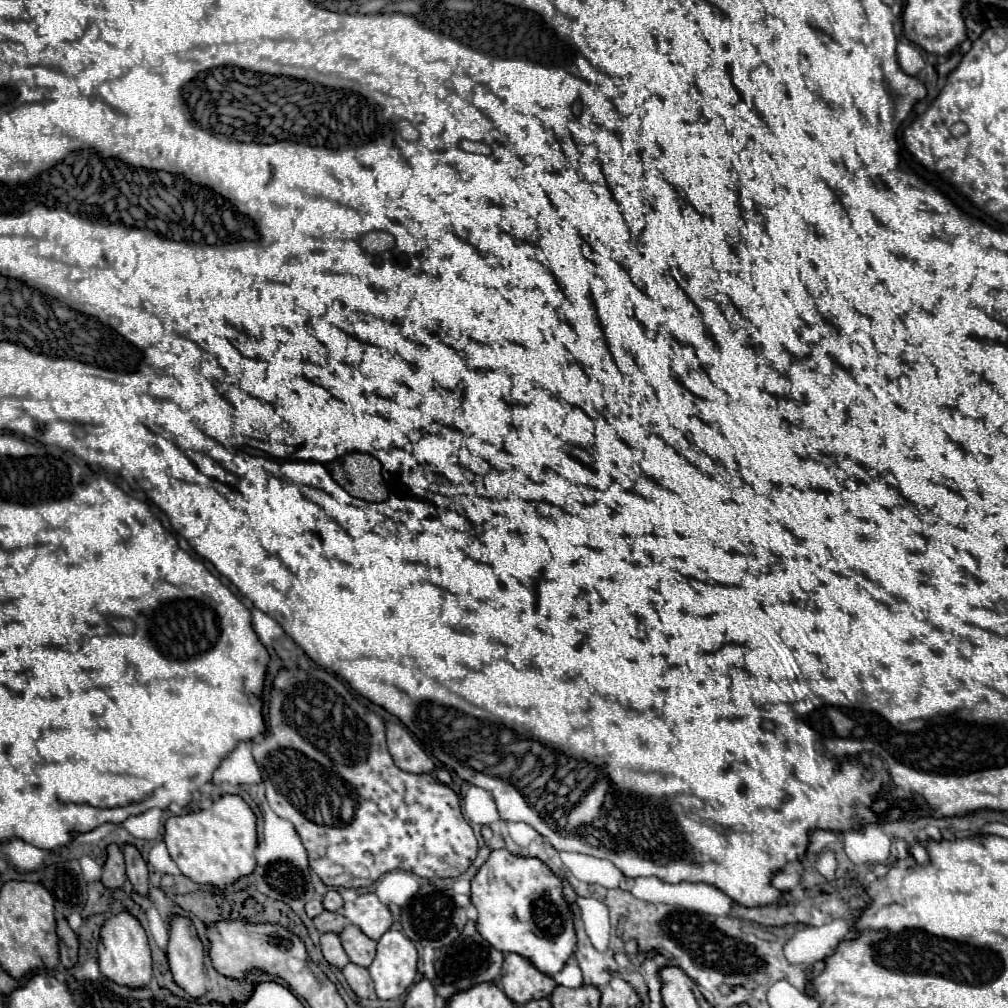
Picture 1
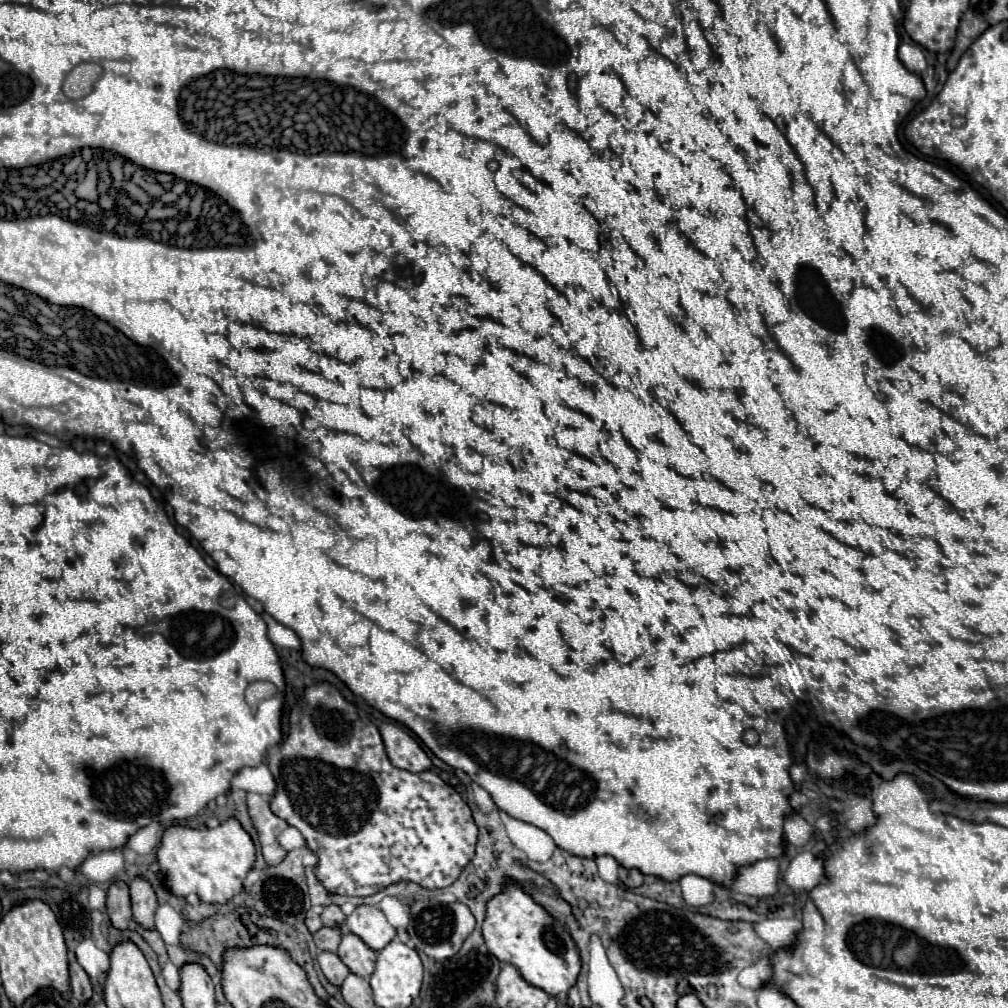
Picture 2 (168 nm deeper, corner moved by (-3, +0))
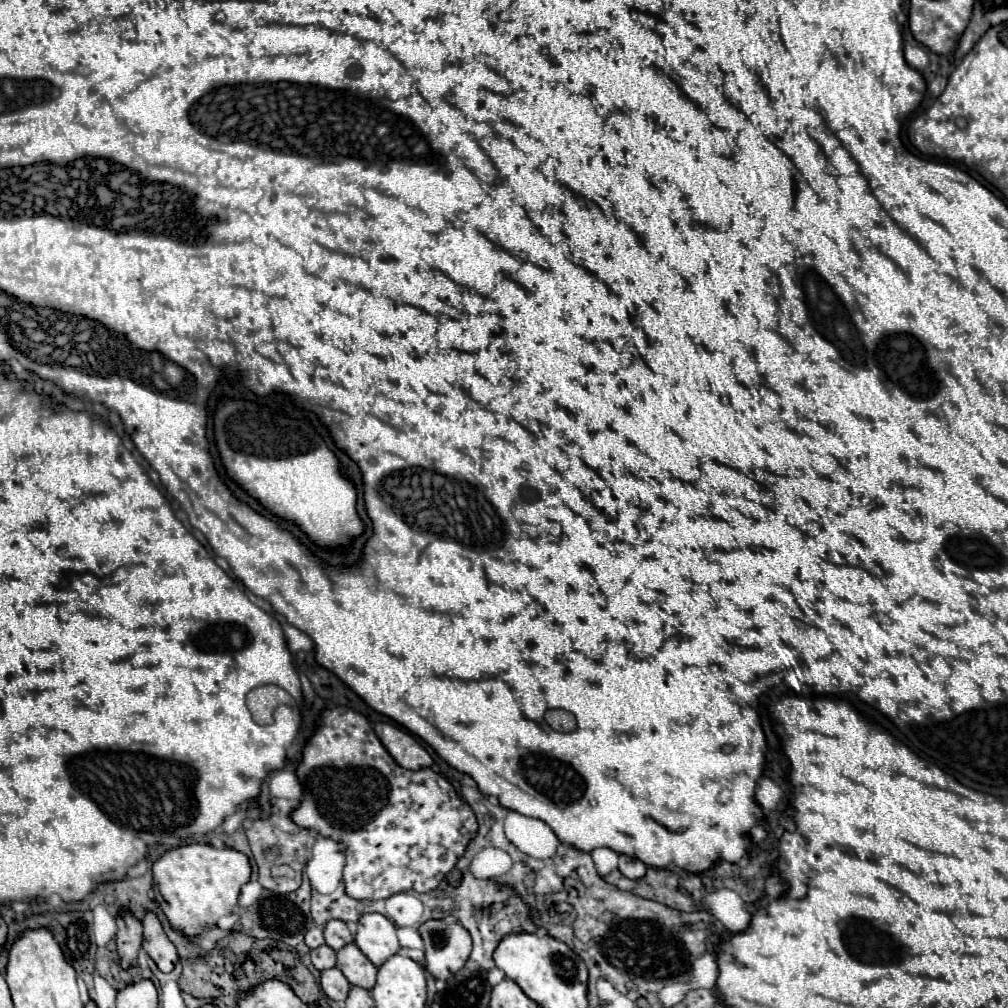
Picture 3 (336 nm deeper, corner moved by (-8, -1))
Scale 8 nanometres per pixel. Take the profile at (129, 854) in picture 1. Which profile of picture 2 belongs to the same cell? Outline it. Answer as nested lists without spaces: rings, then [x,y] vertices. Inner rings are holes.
[[[142,877],[134,879],[130,883],[130,897],[132,897],[134,921],[144,929],[156,929],[154,927],[154,913],[156,913],[158,901],[156,901],[152,885]]]

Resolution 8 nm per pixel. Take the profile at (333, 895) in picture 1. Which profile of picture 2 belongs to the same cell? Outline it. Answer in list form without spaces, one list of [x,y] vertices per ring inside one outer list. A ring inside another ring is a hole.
[[[332,905],[332,907],[324,907],[322,911],[322,921],[324,921],[324,927],[342,927],[344,925],[344,913],[340,907]]]

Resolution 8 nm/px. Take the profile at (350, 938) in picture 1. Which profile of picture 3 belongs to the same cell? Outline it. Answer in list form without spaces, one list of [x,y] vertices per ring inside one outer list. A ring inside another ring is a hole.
[[[355,942],[345,944],[345,948],[337,952],[337,968],[345,974],[351,986],[361,986],[367,990],[375,986],[377,966],[357,948]]]

